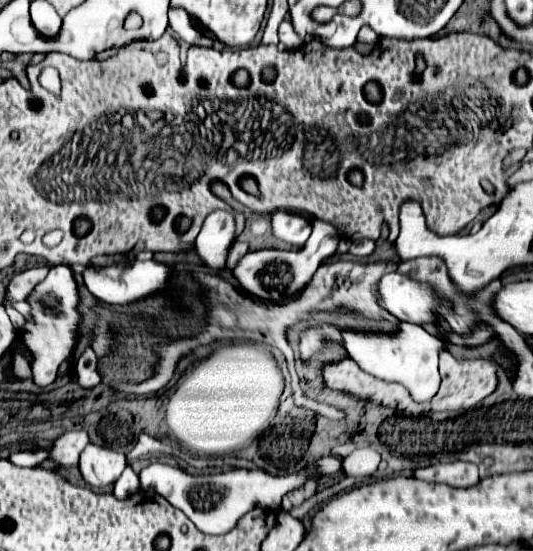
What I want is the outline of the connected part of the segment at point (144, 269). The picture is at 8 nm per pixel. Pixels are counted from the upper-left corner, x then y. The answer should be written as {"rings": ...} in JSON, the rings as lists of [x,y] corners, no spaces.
{"rings":[[[148,260],[148,262],[132,262],[128,266],[124,264],[112,264],[106,268],[100,266],[88,266],[82,274],[86,288],[104,304],[128,304],[128,302],[136,302],[142,300],[146,296],[152,296],[156,292],[166,290],[166,280],[170,278],[170,268],[166,264]]]}

